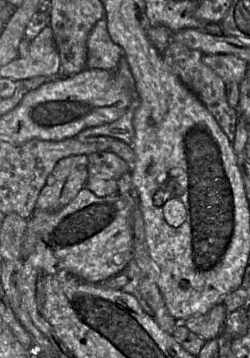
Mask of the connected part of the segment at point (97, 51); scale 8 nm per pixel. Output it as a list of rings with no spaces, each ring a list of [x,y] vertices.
[[[104,16],[96,22],[87,38],[87,68],[116,71],[122,56],[122,48],[110,38]]]

